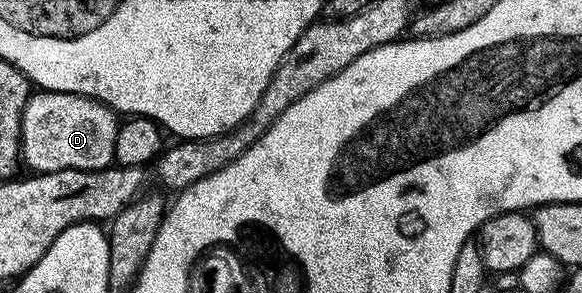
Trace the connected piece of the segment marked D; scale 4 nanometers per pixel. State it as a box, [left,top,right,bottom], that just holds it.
[22,90,119,174]

